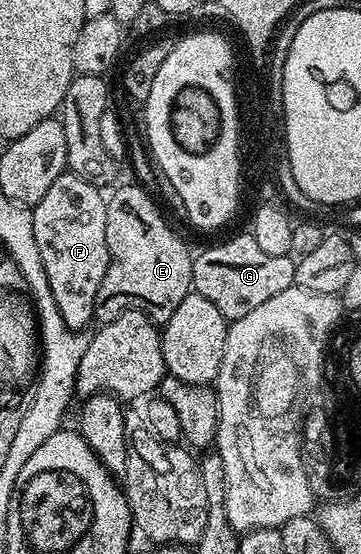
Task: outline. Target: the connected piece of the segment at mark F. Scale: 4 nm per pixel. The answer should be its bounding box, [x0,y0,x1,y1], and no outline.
[31,172,110,331]

